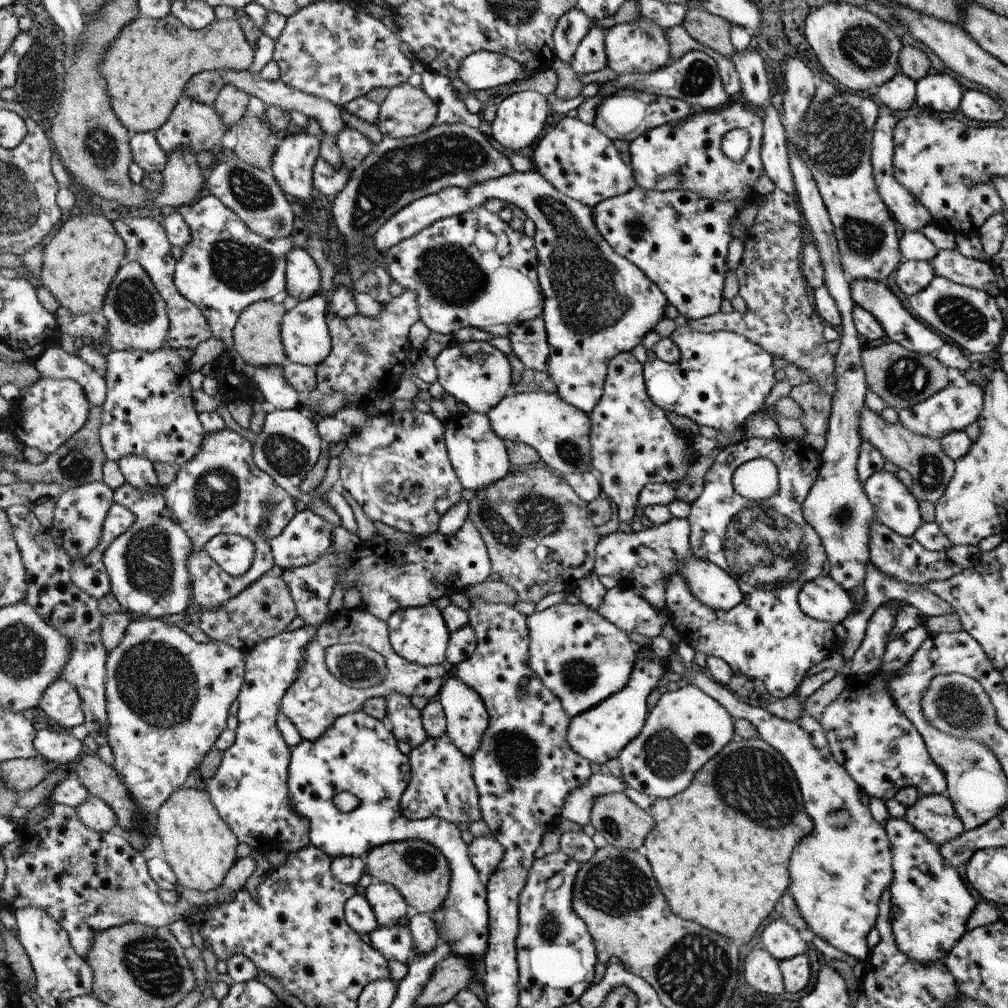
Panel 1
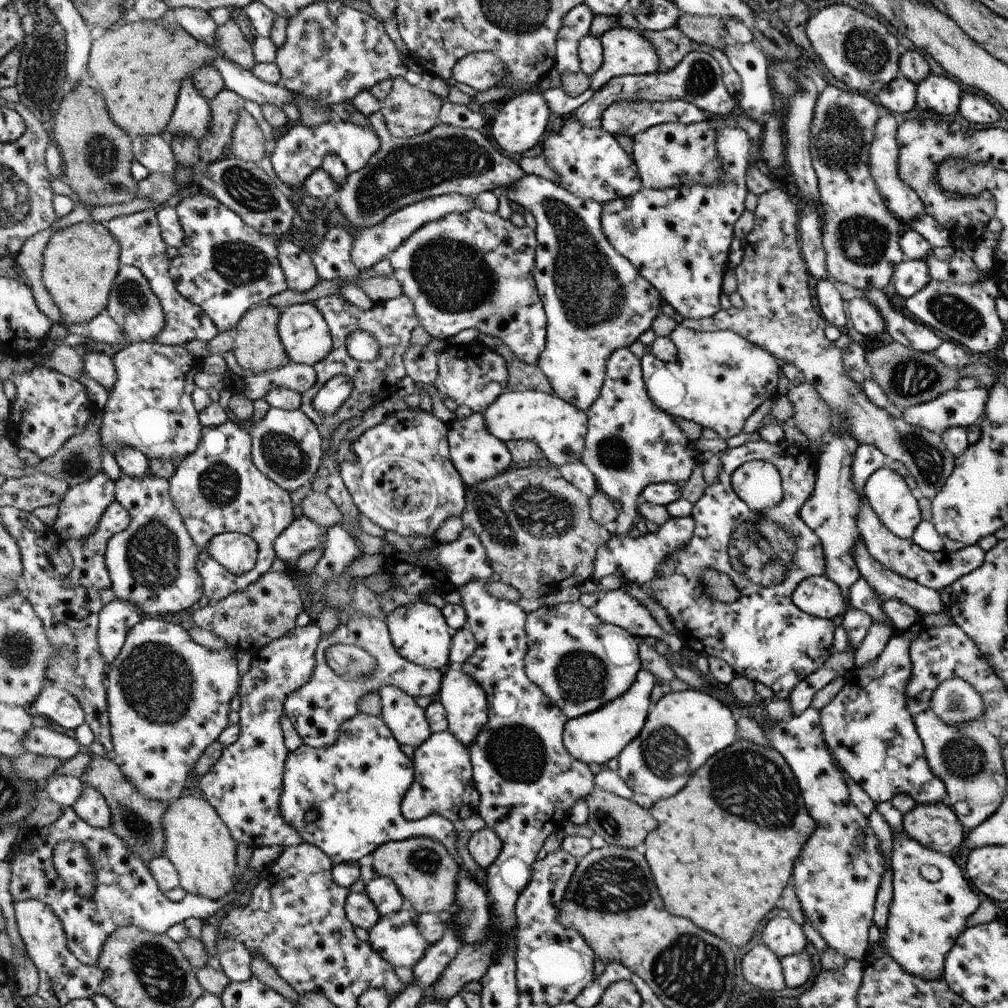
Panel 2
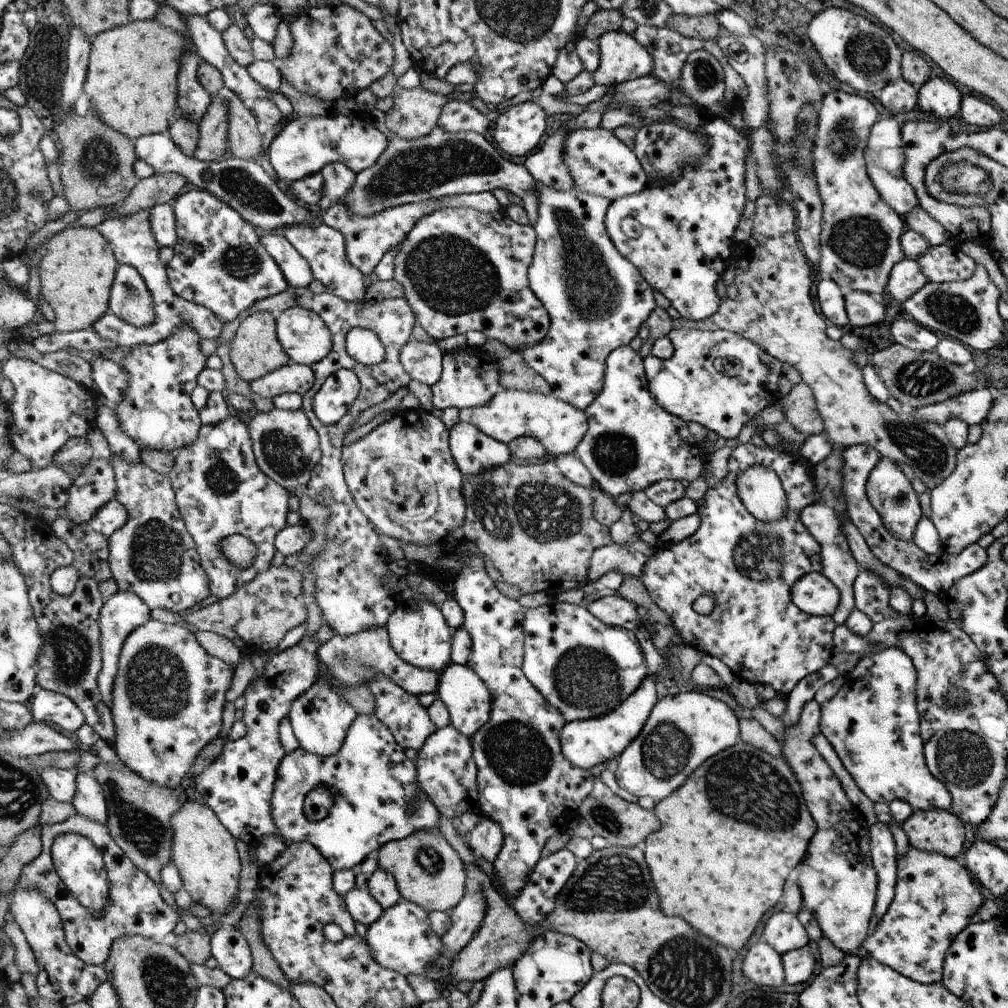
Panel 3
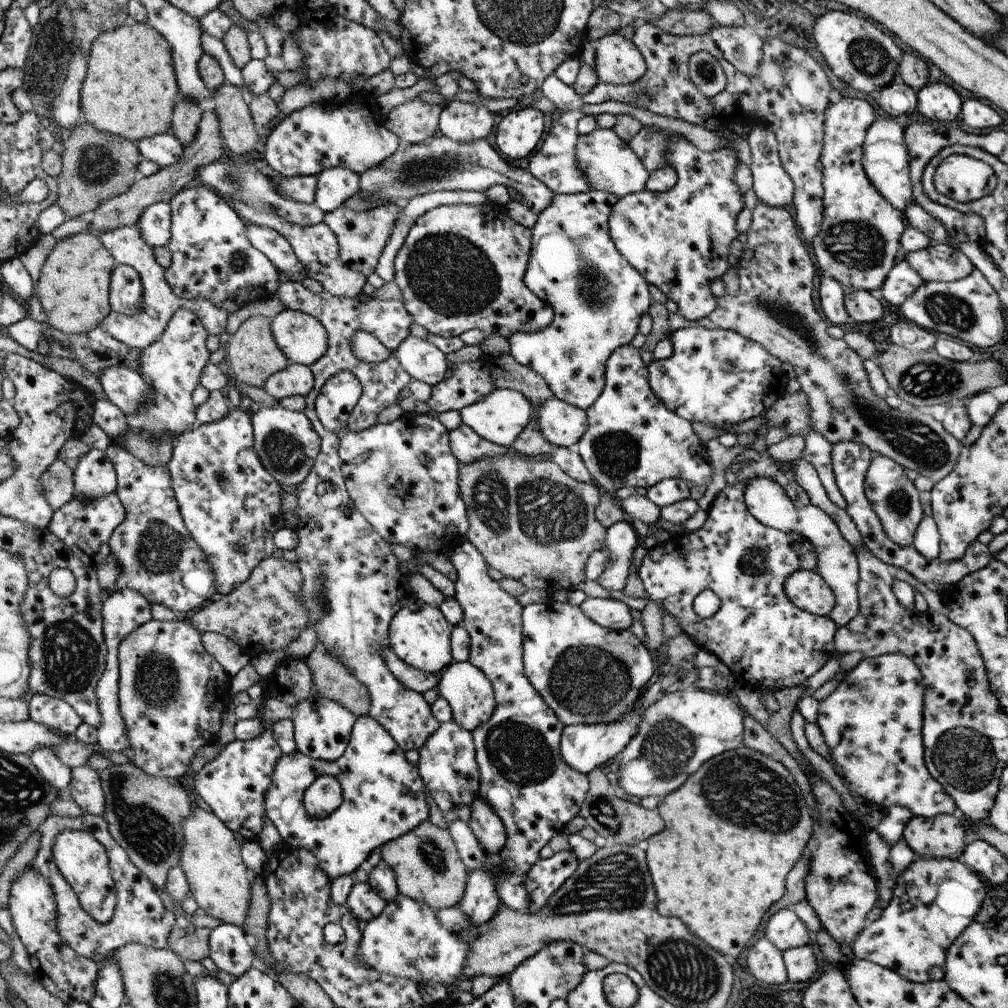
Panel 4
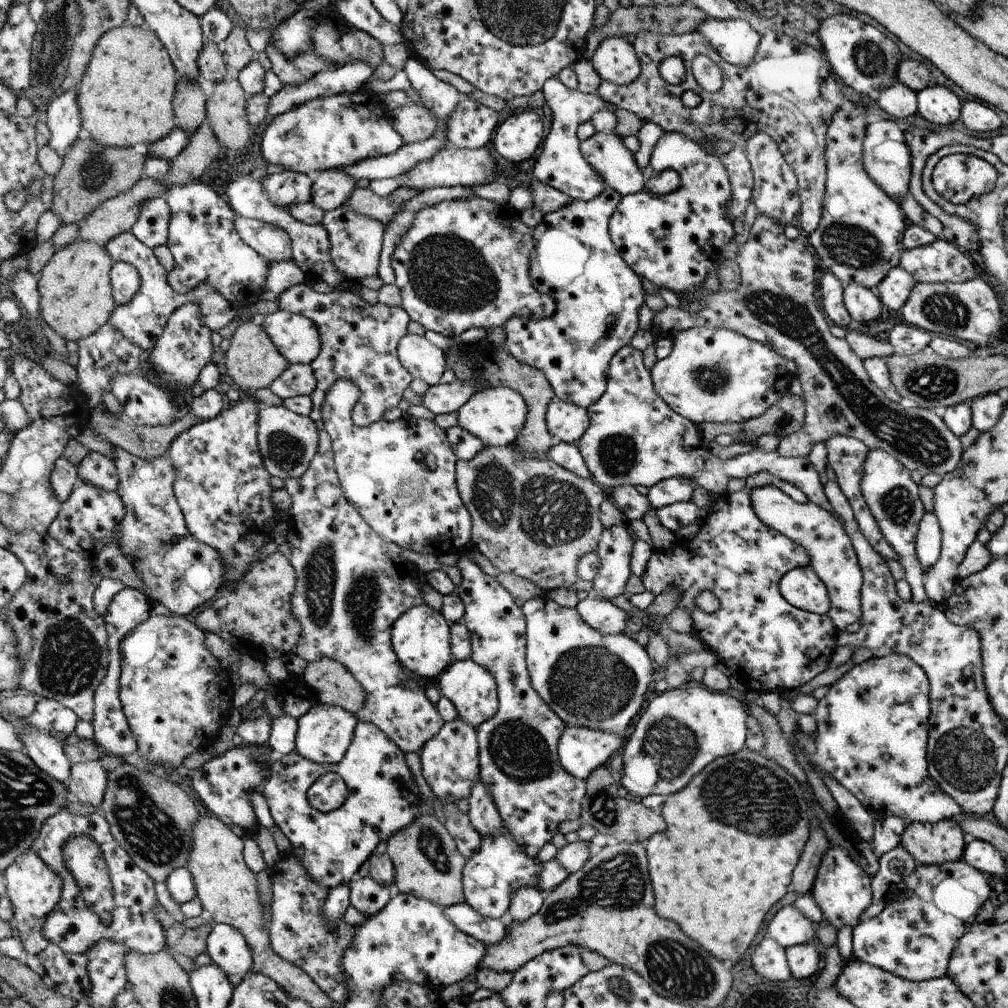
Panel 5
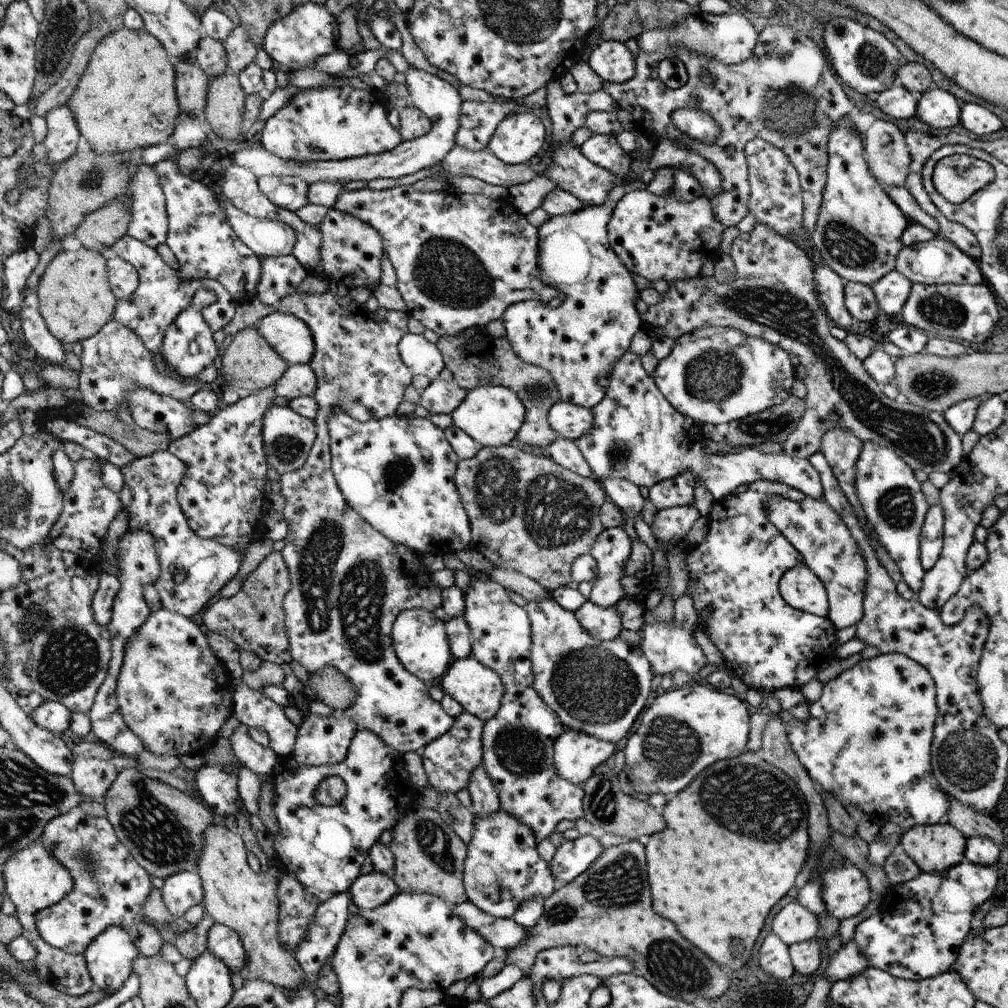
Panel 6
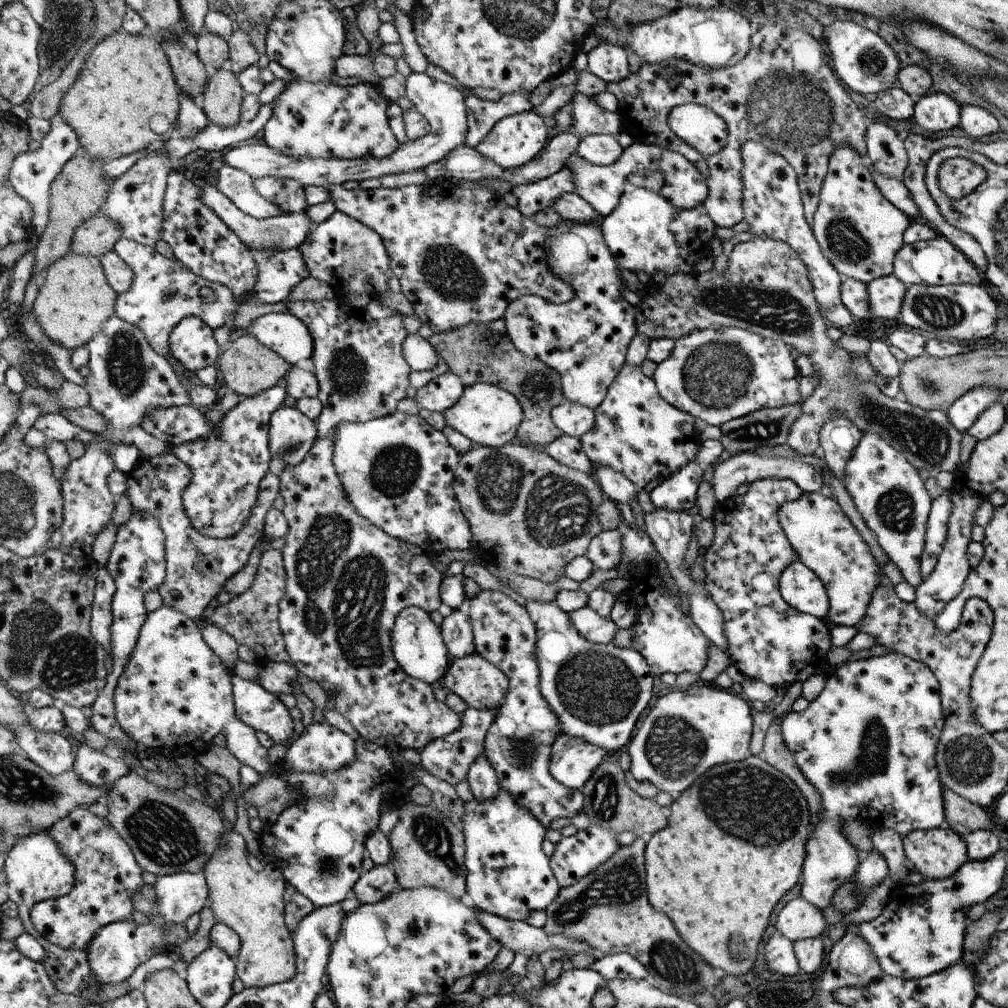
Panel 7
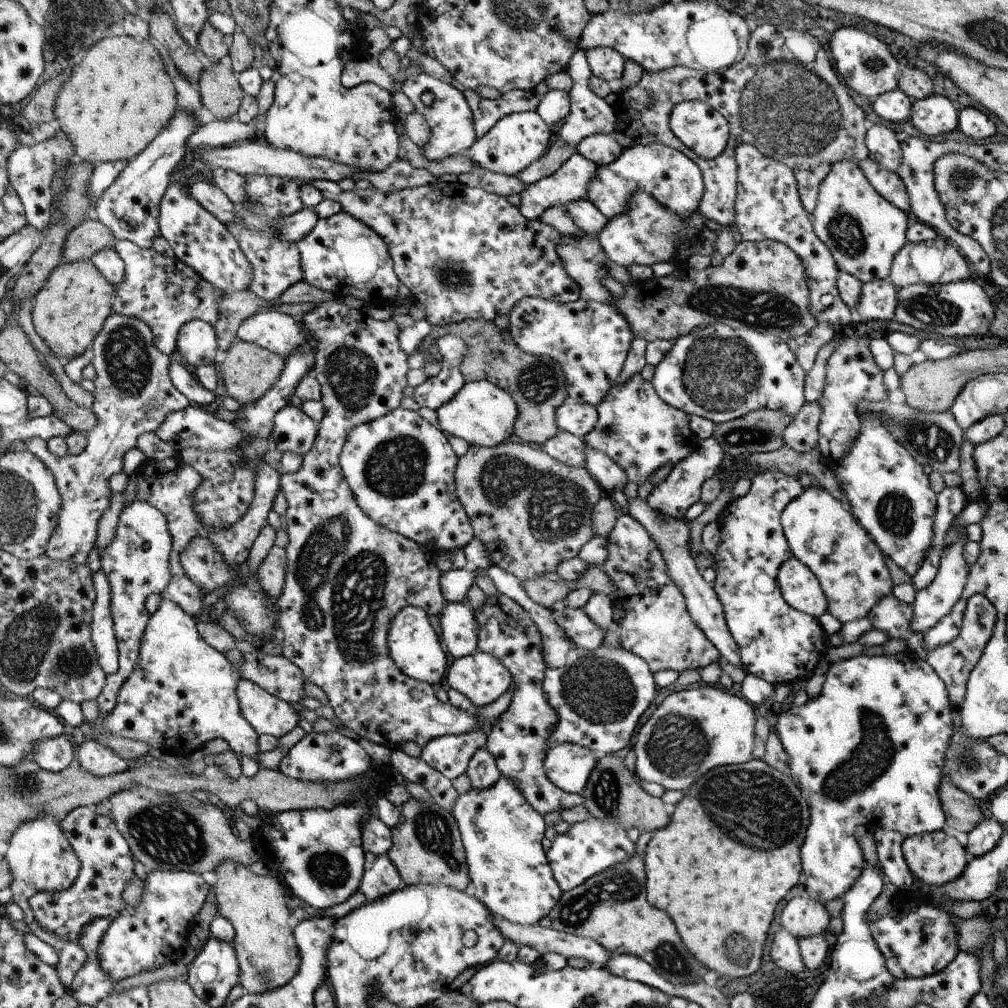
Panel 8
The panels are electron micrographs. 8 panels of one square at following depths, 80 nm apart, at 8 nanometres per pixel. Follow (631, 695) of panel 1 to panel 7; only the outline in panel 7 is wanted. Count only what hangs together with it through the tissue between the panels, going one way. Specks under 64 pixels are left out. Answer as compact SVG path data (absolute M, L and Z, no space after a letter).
M562 733L551 752L550 772L566 788L581 790L606 758L606 750Z

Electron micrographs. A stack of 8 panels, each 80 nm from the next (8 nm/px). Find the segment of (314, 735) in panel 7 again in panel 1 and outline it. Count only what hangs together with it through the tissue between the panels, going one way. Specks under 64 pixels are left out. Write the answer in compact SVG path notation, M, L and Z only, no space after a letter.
M363 607L355 610L343 608L316 630L316 636L306 648L304 664L300 664L300 676L284 694L282 712L296 726L303 740L316 742L324 736L324 732L332 728L332 724L338 721L340 716L361 711L363 705L373 697L386 699L390 694L404 694L404 696L424 697L430 702L438 692L441 692L444 674L448 676L447 662L424 666L400 657L392 648L390 626L386 621L379 620Z

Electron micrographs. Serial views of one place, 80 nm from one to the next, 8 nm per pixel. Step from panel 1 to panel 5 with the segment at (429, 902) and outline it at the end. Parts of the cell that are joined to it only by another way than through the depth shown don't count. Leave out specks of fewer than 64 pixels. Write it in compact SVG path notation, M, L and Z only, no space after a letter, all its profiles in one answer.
M425 811L410 826L392 834L386 844L386 853L394 864L395 891L430 900L444 908L465 903L463 869L466 861L456 846L456 839L434 813Z

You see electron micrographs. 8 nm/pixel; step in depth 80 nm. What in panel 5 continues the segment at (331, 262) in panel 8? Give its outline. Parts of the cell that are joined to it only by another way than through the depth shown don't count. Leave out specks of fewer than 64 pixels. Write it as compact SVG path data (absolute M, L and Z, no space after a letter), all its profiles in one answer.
M344 204L343 207L326 211L322 224L330 240L328 252L330 260L348 282L360 284L365 278L378 274L379 259L383 252L383 237L386 235L386 229L380 220L358 214Z

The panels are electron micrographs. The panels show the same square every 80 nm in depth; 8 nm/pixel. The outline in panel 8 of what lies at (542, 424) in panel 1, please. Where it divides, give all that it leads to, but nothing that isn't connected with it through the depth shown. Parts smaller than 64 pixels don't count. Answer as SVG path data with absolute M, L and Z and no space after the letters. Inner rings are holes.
M478 380L466 382L462 391L438 412L438 424L450 436L462 438L469 445L496 447L514 438L513 430L518 418L518 408L514 398L506 389L499 388L494 382ZM567 400L558 410L558 429L576 437L589 435L599 422L599 410L596 406L582 401Z

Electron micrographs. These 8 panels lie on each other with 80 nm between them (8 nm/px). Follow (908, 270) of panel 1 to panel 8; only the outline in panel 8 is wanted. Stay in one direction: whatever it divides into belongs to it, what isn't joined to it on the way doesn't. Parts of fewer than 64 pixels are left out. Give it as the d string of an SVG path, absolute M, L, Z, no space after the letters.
M874 280L862 283L858 304L853 309L856 319L890 321L895 318L898 290L892 280Z

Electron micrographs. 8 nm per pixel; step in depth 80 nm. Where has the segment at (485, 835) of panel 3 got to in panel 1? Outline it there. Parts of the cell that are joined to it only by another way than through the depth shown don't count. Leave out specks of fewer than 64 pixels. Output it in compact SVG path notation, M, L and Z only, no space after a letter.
M478 836L468 846L468 852L479 870L480 880L486 884L504 858L503 847L492 836Z

